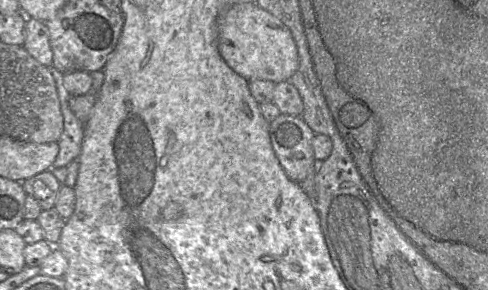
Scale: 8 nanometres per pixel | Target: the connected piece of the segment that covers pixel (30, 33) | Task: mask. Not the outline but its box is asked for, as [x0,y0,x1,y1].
[23,17,52,66]

